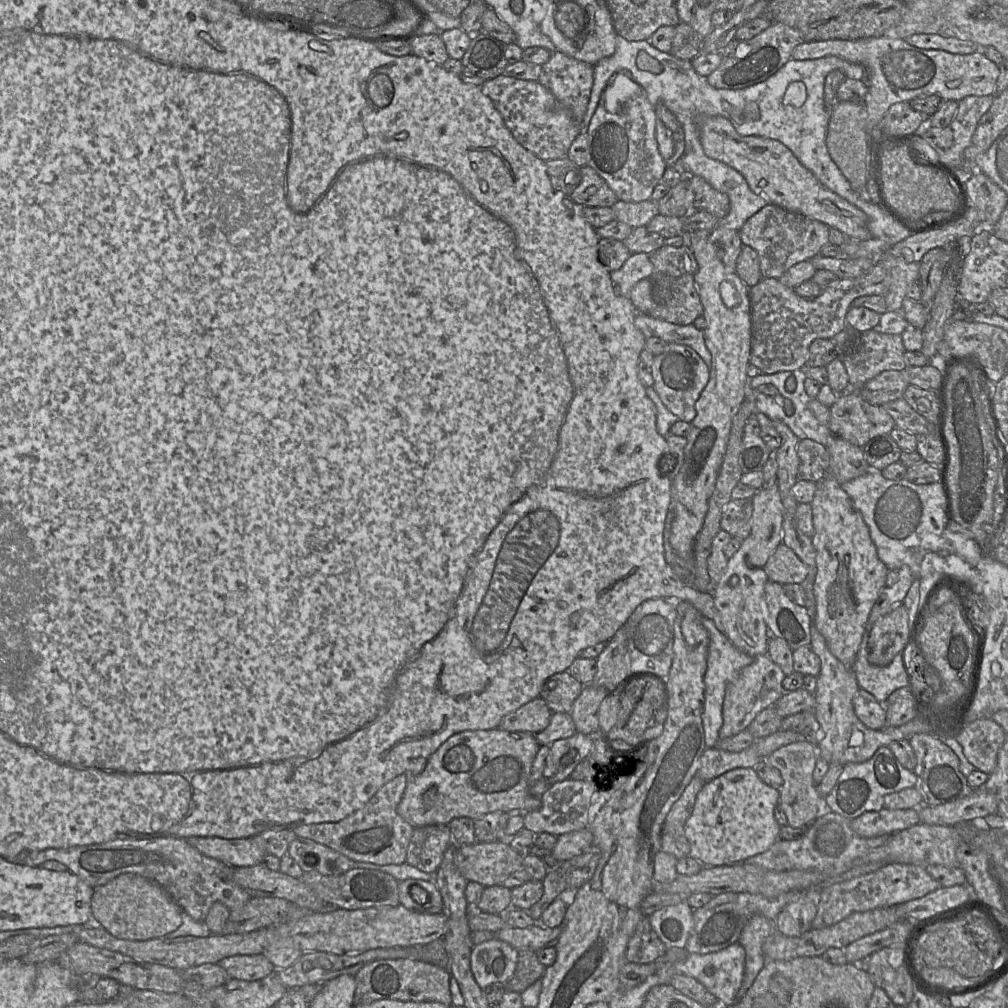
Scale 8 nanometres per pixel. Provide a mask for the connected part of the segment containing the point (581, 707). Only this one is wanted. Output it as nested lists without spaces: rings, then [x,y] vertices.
[[[593,684],[584,686],[570,712],[577,732],[591,736],[599,731],[598,710],[608,694],[605,688]]]

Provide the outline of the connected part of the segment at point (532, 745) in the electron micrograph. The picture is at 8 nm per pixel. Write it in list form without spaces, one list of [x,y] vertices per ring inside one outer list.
[[[500,728],[491,730],[471,730],[456,733],[449,737],[432,755],[428,758],[413,759],[408,765],[406,771],[407,786],[403,794],[402,800],[397,807],[398,814],[414,828],[429,825],[448,825],[455,818],[468,817],[477,820],[482,816],[491,812],[504,812],[507,814],[528,813],[541,807],[541,797],[536,798],[529,791],[529,776],[531,768],[540,745],[534,734],[528,732],[509,732]]]

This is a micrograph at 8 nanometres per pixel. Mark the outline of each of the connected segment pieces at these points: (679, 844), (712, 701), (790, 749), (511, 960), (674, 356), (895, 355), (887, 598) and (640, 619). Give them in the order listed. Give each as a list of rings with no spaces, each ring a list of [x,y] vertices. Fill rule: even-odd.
[[[698,775],[694,776],[665,818],[661,831],[661,850],[677,859],[689,856],[690,844],[684,826],[693,811],[696,796],[704,784]]]
[[[702,617],[702,624],[709,634],[709,647],[707,670],[704,676],[705,696],[704,707],[702,712],[702,722],[705,732],[706,747],[717,747],[719,742],[719,731],[723,724],[723,702],[726,692],[726,686],[734,680],[740,670],[750,665],[754,657],[740,651],[732,645],[727,636],[718,630],[713,620]]]
[[[798,740],[780,747],[766,757],[766,762],[777,768],[782,775],[783,784],[778,789],[779,803],[787,817],[789,826],[799,828],[809,826],[822,812],[823,798],[818,791],[818,785],[813,781],[817,758],[817,747],[805,740]]]
[[[493,938],[474,945],[470,965],[475,981],[484,989],[491,984],[503,984],[515,972],[518,951],[510,944]]]
[[[668,343],[664,351],[654,357],[652,366],[653,387],[666,408],[679,420],[691,423],[696,417],[695,404],[710,378],[710,368],[693,348]]]
[[[870,329],[856,336],[856,347],[847,354],[839,355],[849,377],[853,389],[860,389],[870,379],[887,370],[902,371],[907,366],[904,360],[905,348],[901,335],[886,334]]]
[[[903,565],[898,569],[889,570],[885,586],[872,607],[865,630],[870,632],[875,622],[903,604],[903,601],[914,581],[909,566]]]
[[[663,598],[640,604],[624,624],[628,636],[629,665],[632,674],[653,674],[667,678],[673,662],[676,604]]]

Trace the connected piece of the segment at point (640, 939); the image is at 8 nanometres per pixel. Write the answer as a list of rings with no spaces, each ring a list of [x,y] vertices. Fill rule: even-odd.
[[[644,915],[628,942],[626,960],[638,964],[649,964],[665,951],[666,946],[652,929],[649,916]]]

